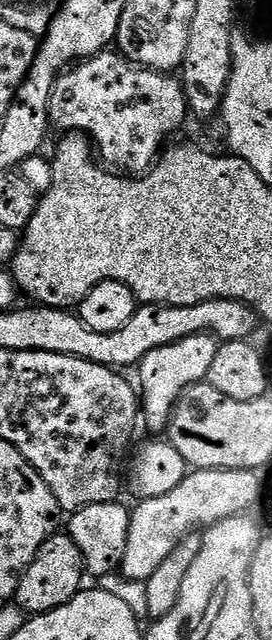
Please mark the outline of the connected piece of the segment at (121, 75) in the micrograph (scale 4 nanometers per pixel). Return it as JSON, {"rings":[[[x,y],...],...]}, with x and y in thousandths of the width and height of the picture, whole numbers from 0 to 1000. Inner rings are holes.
{"rings":[[[393,77],[368,81],[353,89],[316,92],[313,97],[283,100],[268,108],[221,119],[199,134],[199,144],[184,153],[184,189],[202,206],[213,208],[298,208],[331,219],[335,225],[353,231],[353,242],[364,250],[393,263],[415,264],[434,270],[460,270],[478,277],[518,277],[581,253],[585,242],[596,241],[603,231],[614,228],[621,211],[640,211],[684,192],[691,184],[688,155],[673,142],[665,128],[636,116],[599,114],[588,111],[544,111],[533,105],[504,103],[474,97],[460,86],[423,83],[415,78]]]}

